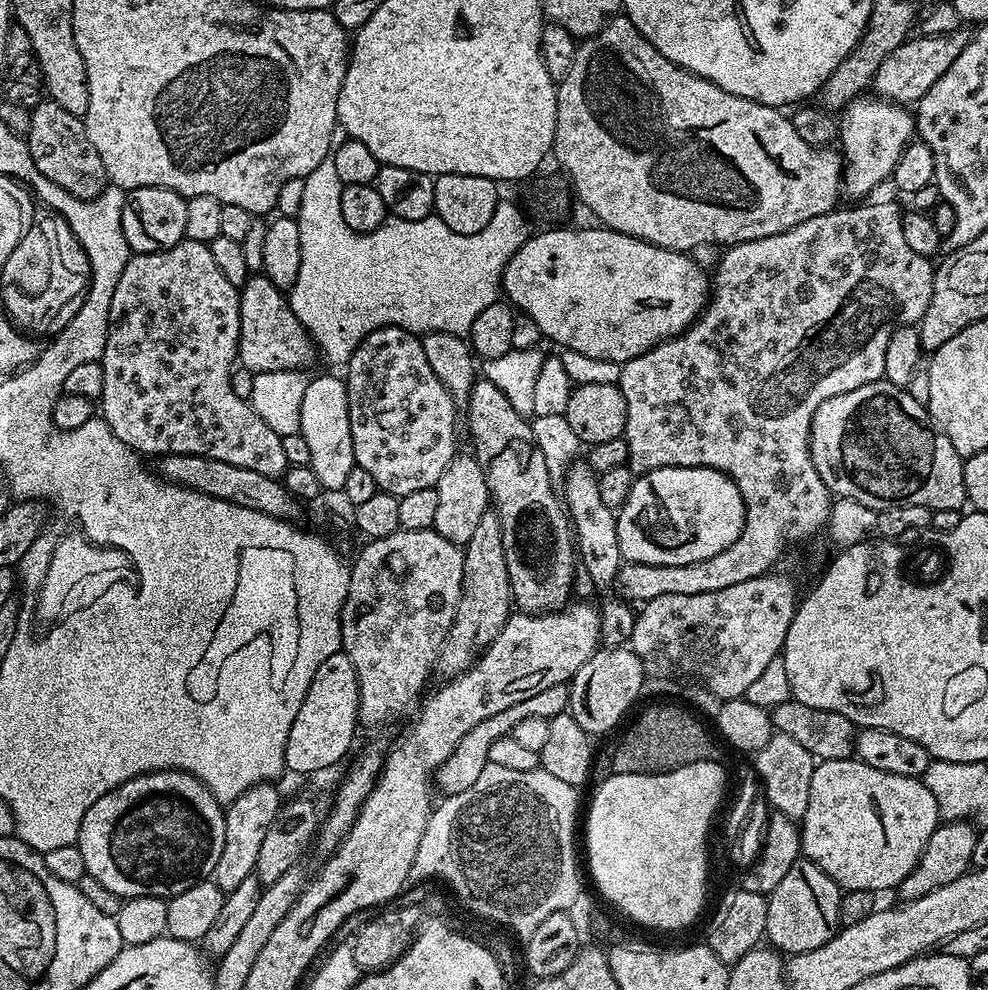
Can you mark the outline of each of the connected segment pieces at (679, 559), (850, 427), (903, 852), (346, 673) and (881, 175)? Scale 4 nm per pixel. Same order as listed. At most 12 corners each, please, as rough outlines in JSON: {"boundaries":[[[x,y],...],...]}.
{"boundaries":[[[713,468],[637,475],[620,555],[686,566],[744,529],[742,494]],[[908,388],[826,398],[808,449],[833,497],[963,509],[964,460]],[[822,760],[800,847],[844,890],[899,889],[940,807],[923,779]],[[341,650],[314,674],[284,767],[332,768],[352,748],[358,674]],[[864,94],[843,109],[842,192],[868,198],[913,139],[905,105]]]}

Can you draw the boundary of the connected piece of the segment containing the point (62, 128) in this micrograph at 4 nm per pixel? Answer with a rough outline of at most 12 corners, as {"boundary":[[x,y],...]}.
{"boundary":[[53,100],[31,109],[34,166],[78,198],[108,175],[83,119]]}

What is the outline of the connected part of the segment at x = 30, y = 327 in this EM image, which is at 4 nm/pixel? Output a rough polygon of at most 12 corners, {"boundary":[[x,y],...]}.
{"boundary":[[42,208],[26,230],[48,238],[48,304],[21,329],[55,336],[81,308],[90,283],[85,250],[67,220]]}

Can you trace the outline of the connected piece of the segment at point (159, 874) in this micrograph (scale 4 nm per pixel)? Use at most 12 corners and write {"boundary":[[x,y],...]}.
{"boundary":[[197,776],[102,794],[76,843],[121,898],[211,877],[224,808]]}

